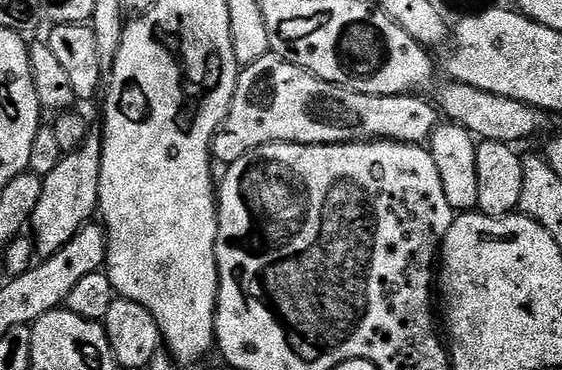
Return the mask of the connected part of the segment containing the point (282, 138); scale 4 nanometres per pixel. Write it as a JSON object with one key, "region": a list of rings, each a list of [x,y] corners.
{"region":[[[269,55],[241,68],[240,78],[234,91],[234,99],[230,103],[230,111],[226,115],[222,127],[218,127],[218,131],[212,140],[212,155],[219,164],[221,161],[221,166],[227,167],[238,159],[242,159],[242,155],[246,155],[251,149],[257,149],[263,145],[275,145],[277,143],[281,145],[345,145],[351,141],[405,141],[407,145],[419,145],[427,142],[431,138],[432,131],[438,124],[437,106],[433,102],[431,105],[430,102],[423,101],[420,97],[423,96],[405,95],[402,97],[383,97],[382,95],[366,95],[365,93],[359,93],[341,85],[335,85],[326,79],[318,79],[310,71],[306,71],[294,63],[283,61],[281,57],[275,55]]]}

